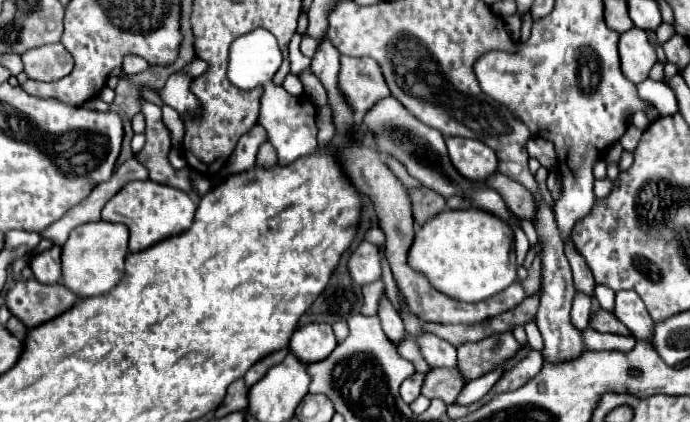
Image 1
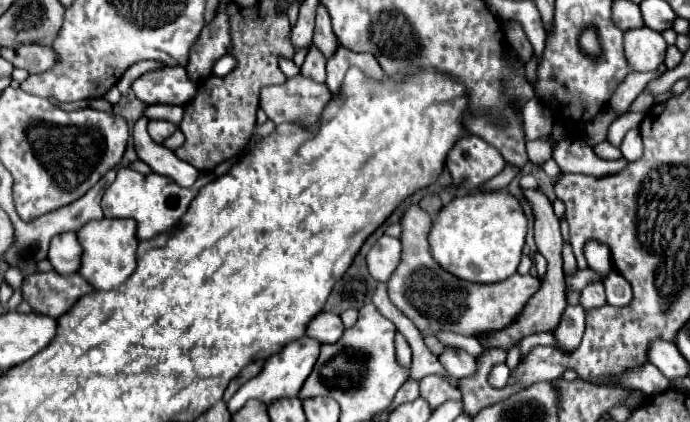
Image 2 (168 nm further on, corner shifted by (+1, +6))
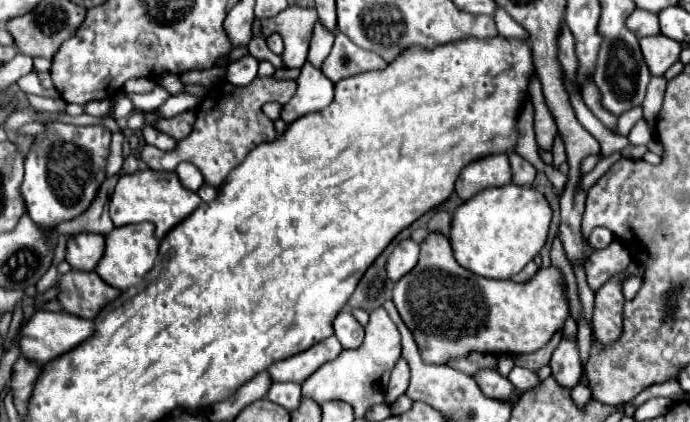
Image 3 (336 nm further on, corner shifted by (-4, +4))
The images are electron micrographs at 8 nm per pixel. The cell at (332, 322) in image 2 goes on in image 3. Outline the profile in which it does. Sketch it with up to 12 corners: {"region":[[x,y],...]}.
{"region":[[349,310],[335,318],[335,336],[343,348],[357,348],[365,328]]}

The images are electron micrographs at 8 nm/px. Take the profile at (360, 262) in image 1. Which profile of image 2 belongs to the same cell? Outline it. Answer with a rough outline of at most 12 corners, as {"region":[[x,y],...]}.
{"region":[[380,236],[366,256],[372,278],[386,282],[400,262],[400,240]]}

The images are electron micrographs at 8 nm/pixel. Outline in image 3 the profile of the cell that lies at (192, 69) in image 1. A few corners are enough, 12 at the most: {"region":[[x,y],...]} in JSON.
{"region":[[247,54],[227,68],[227,82],[247,86],[257,76],[257,60]]}

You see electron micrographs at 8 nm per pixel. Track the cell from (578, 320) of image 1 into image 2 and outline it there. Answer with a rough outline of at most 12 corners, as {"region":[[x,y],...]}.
{"region":[[566,306],[554,330],[560,350],[576,350],[584,336],[584,308]]}

